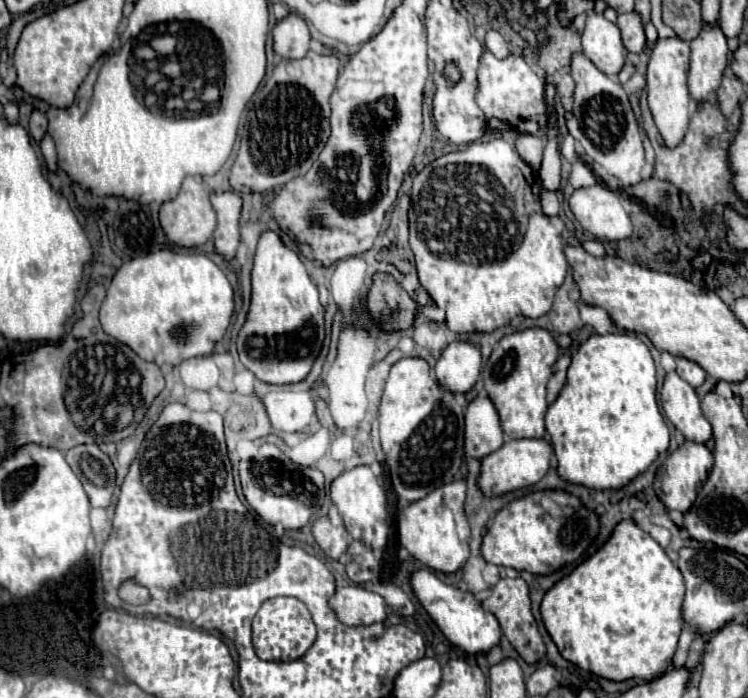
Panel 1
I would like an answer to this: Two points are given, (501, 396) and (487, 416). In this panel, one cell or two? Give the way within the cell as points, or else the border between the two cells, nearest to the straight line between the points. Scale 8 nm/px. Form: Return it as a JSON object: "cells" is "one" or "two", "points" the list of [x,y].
{"cells":"two","points":[[484,393],[492,399],[492,404],[494,404],[496,410],[498,411],[501,427],[504,431],[506,440]]}

